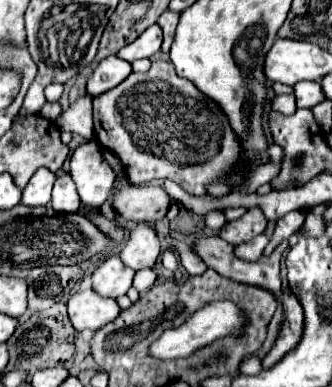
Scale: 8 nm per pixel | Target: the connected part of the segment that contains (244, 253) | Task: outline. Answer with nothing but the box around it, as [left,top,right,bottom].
[234,234,268,260]

